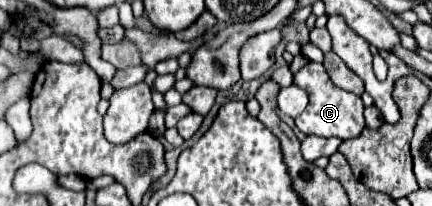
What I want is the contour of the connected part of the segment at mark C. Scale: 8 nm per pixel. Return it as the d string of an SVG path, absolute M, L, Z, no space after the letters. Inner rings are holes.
M308 62L294 76L294 84L302 86L302 90L306 90L308 98L310 98L306 110L296 118L296 128L300 132L304 132L306 136L310 136L310 134L324 136L324 138L336 136L336 138L342 138L342 140L360 136L360 132L364 130L364 116L362 116L364 104L362 104L360 96L350 94L350 92L334 86L334 82L328 78L328 74L326 74L322 64Z

